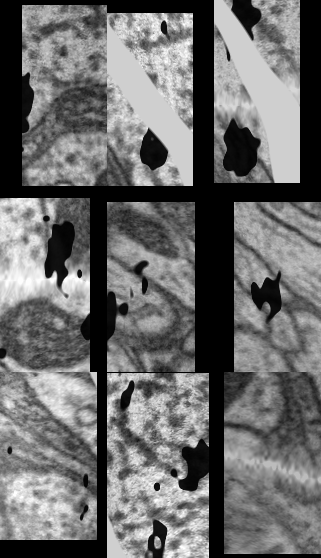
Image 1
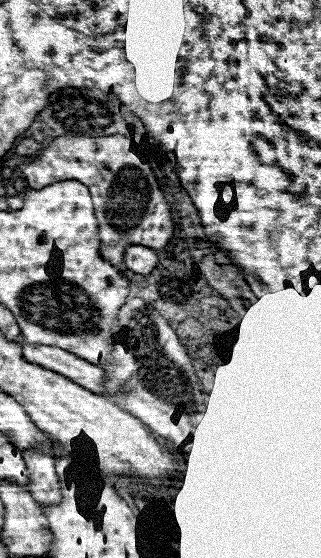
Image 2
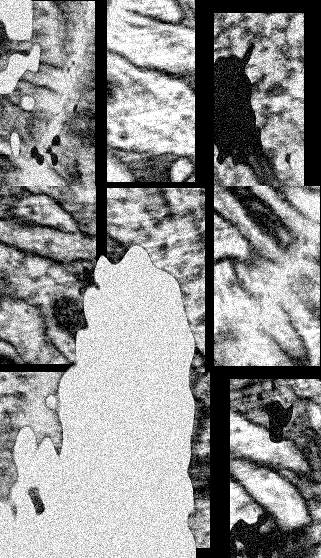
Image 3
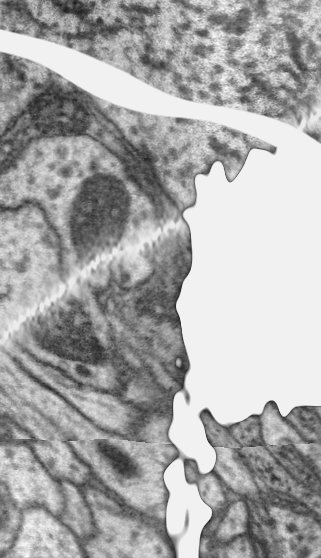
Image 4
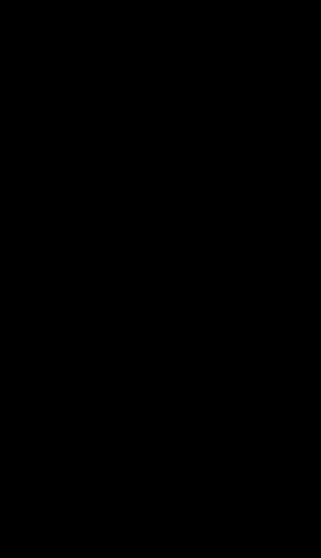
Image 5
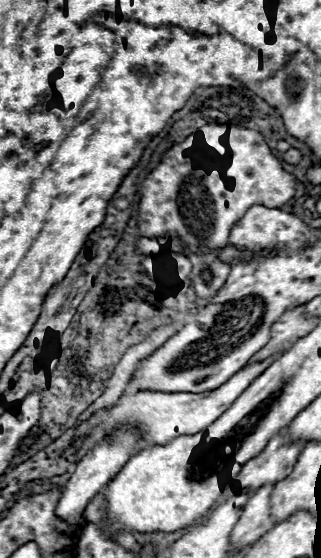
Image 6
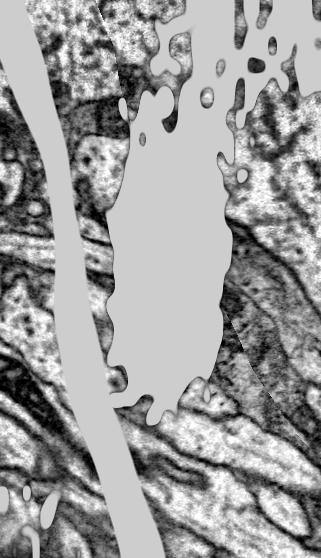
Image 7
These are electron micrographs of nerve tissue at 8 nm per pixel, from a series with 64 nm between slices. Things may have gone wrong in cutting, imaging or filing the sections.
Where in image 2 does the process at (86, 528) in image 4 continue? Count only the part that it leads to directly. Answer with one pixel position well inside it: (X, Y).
(44, 482)

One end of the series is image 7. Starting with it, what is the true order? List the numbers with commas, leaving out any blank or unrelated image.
7, 3, 6, 4, 1, 2

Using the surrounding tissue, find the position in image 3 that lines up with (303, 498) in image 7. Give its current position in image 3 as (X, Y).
(305, 490)

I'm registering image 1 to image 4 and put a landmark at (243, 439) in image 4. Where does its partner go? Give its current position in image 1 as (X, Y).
(29, 423)

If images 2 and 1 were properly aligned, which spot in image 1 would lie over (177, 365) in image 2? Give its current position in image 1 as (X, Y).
(151, 211)

